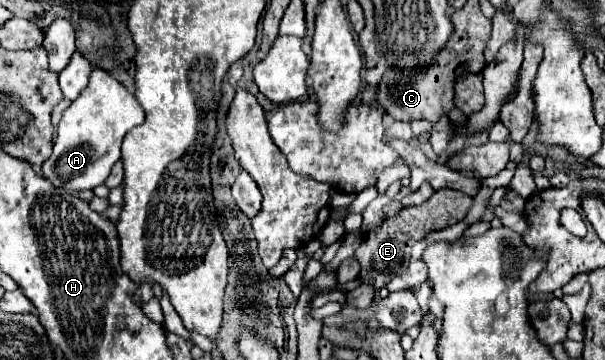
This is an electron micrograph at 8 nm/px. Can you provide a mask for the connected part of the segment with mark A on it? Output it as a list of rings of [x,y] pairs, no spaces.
[[[92,69],[90,83],[80,97],[64,111],[52,155],[42,163],[42,175],[58,189],[68,193],[80,193],[102,185],[110,175],[112,165],[120,159],[120,145],[124,135],[144,121],[144,109],[136,97],[126,91],[104,69]]]

